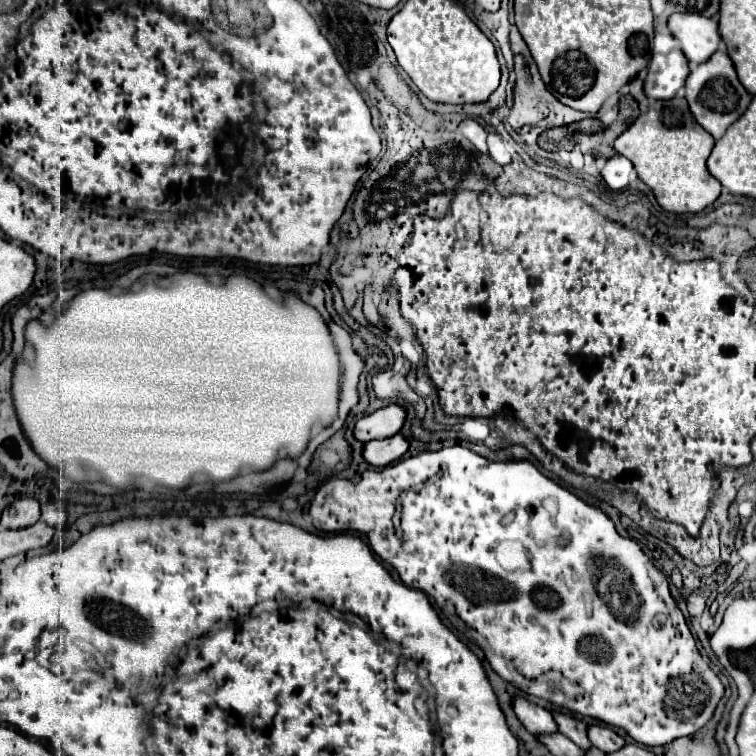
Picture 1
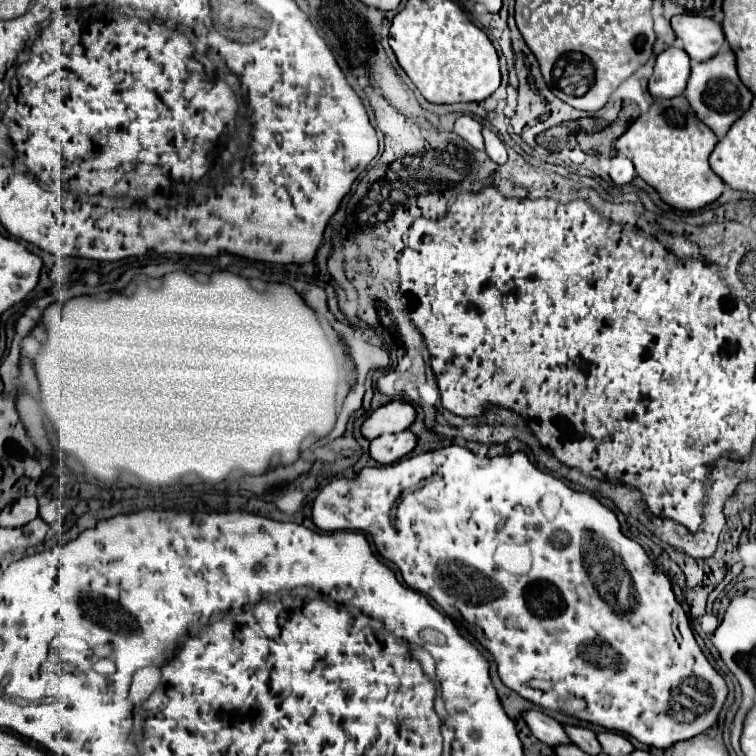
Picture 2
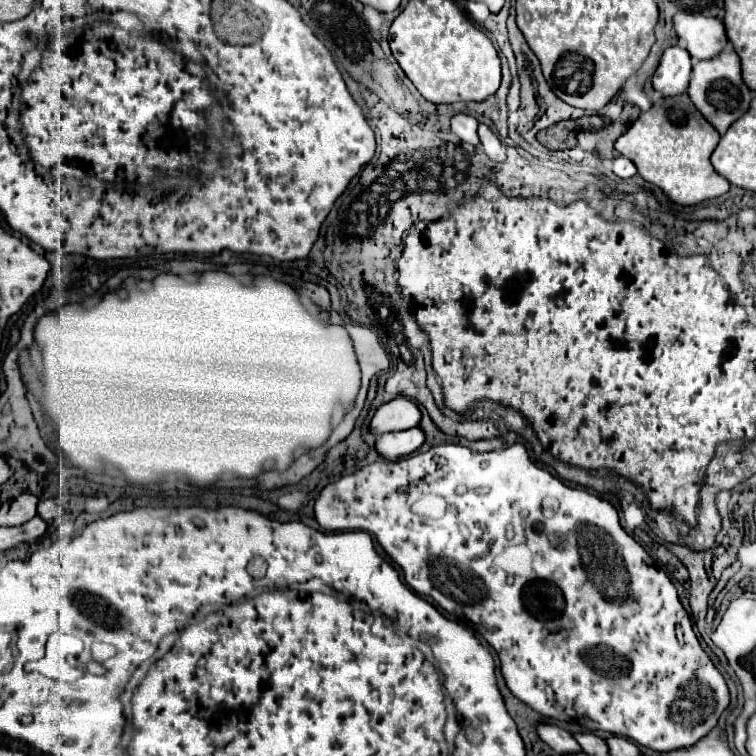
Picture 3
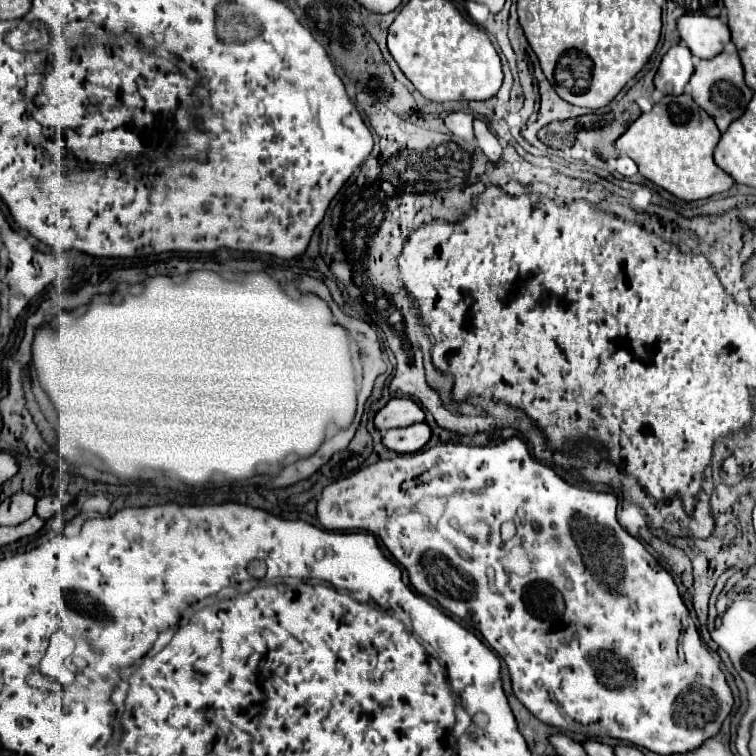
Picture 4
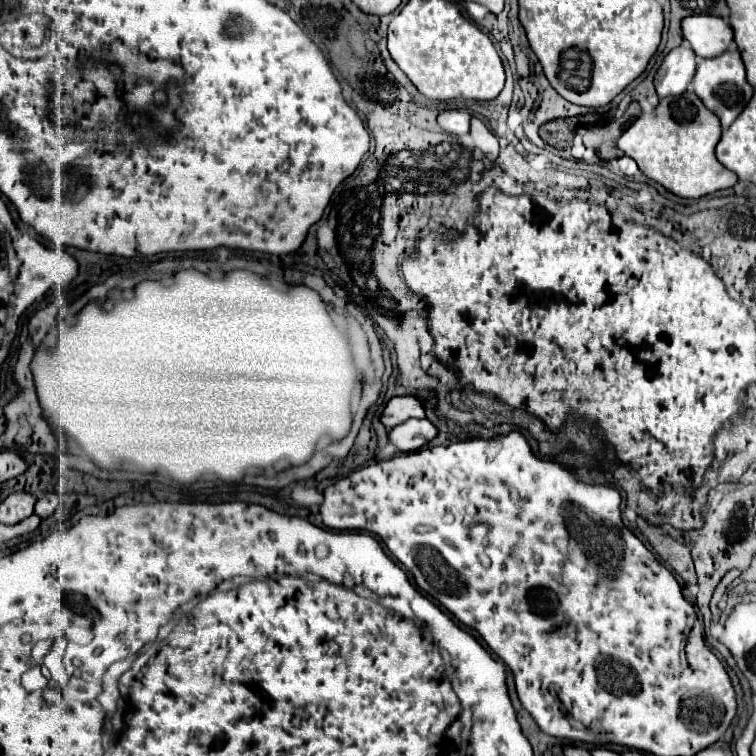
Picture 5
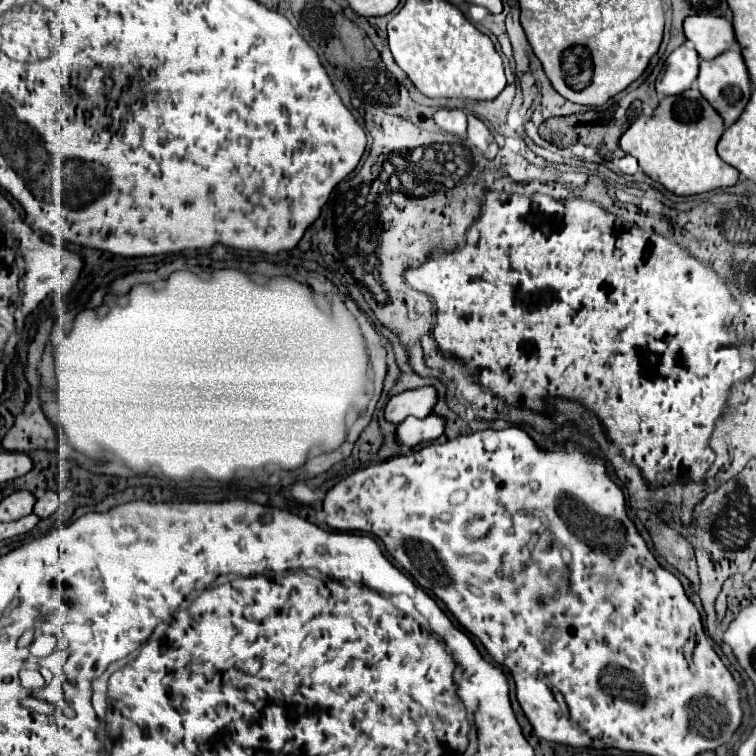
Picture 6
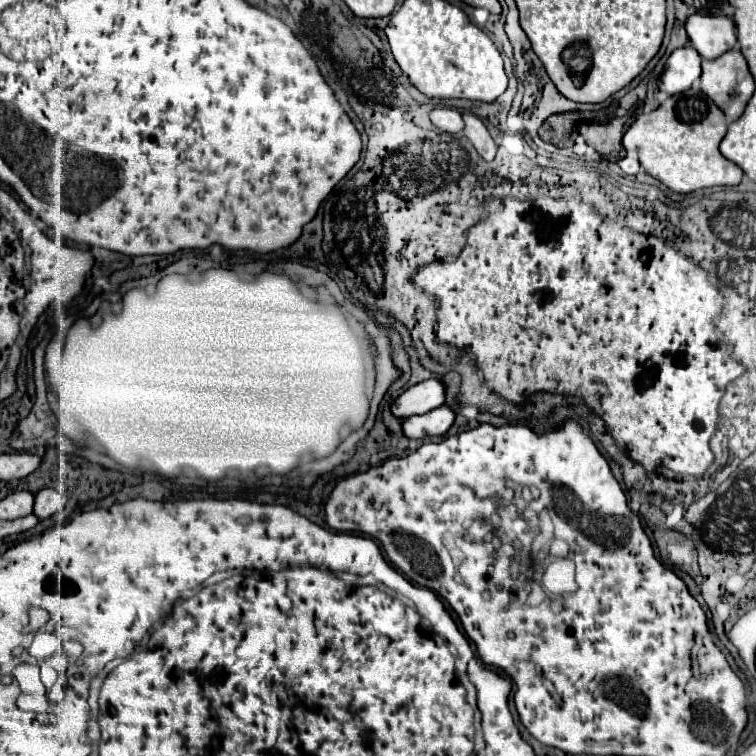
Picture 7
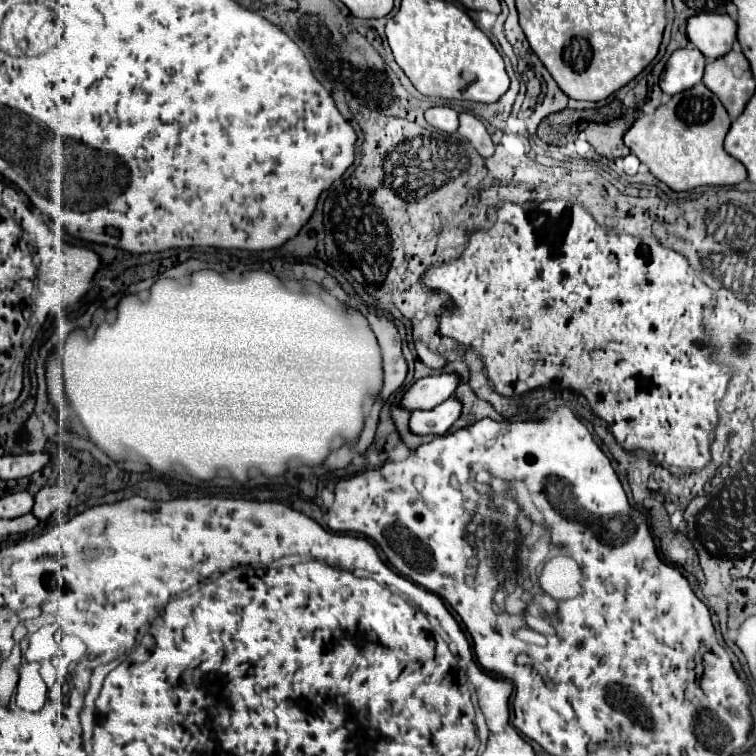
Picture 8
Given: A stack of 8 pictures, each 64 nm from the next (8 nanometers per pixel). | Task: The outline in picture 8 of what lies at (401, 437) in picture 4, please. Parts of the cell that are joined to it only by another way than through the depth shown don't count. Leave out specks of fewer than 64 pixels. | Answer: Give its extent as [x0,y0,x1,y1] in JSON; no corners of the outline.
[408,398,460,436]

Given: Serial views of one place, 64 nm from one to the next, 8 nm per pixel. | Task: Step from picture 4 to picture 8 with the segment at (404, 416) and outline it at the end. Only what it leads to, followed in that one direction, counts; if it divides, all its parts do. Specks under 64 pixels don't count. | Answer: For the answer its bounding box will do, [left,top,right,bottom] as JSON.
[400,374,458,412]

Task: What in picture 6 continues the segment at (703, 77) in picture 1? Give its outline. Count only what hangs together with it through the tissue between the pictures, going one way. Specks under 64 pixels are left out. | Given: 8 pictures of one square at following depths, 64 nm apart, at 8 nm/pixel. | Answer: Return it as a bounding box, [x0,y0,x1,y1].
[696,50,752,126]

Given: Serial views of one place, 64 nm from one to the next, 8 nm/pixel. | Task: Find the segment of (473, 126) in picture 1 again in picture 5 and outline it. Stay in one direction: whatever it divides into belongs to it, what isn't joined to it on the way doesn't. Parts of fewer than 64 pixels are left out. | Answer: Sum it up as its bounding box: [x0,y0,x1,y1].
[438,110,472,134]

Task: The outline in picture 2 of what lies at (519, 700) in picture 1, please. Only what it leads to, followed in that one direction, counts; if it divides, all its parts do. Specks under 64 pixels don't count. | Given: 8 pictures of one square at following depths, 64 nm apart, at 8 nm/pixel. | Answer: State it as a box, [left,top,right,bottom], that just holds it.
[522,710,568,746]

